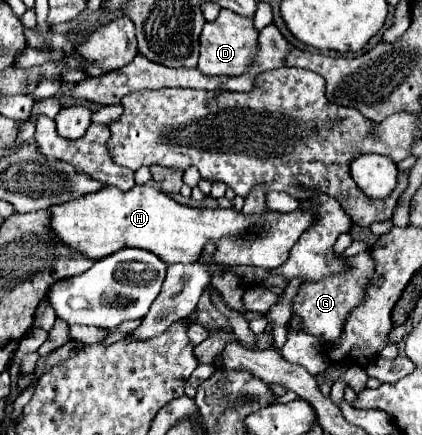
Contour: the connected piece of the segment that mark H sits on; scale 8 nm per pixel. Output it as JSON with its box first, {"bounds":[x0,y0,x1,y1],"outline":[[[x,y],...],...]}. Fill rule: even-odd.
{"bounds":[49,184,313,268],"outline":[[[141,184],[141,186],[133,186],[127,192],[121,192],[115,186],[105,186],[99,192],[75,198],[71,202],[63,202],[63,204],[53,204],[49,208],[49,218],[51,218],[51,232],[55,232],[55,236],[67,244],[67,248],[71,248],[71,252],[83,254],[85,258],[89,258],[91,262],[105,258],[121,248],[143,248],[153,252],[155,256],[159,256],[165,264],[177,264],[177,262],[197,262],[199,252],[203,248],[203,244],[207,240],[215,240],[217,242],[217,252],[215,252],[215,262],[219,264],[251,264],[251,266],[263,266],[263,268],[275,268],[279,264],[283,264],[289,256],[291,246],[297,242],[297,238],[301,236],[301,232],[305,232],[311,224],[313,224],[313,214],[311,212],[271,212],[271,216],[243,216],[237,214],[233,210],[197,210],[197,208],[189,208],[183,206],[179,202],[175,202],[171,196],[163,194],[159,188],[151,186],[151,184]],[[251,224],[261,224],[261,236],[255,242],[237,242],[237,236],[243,234],[245,228],[249,228]]]}

